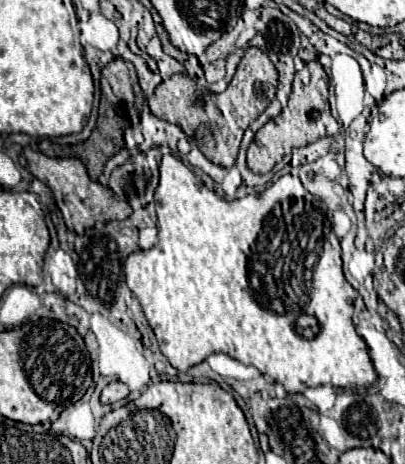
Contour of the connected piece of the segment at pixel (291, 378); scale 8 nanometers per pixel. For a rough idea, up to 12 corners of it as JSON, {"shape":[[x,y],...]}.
{"shape":[[177,157],[125,261],[161,353],[369,387],[357,291],[295,175]]}

